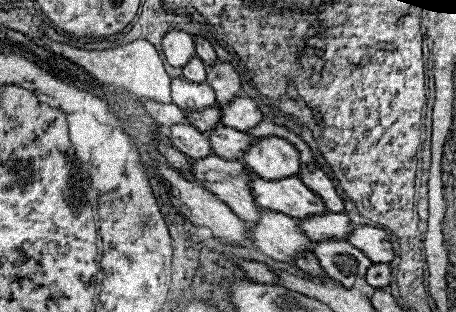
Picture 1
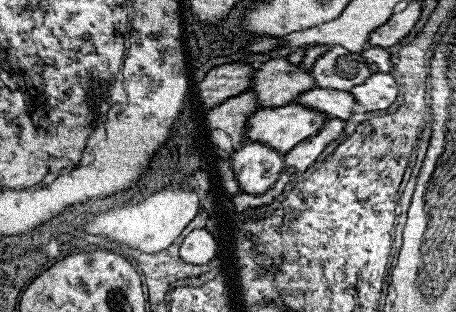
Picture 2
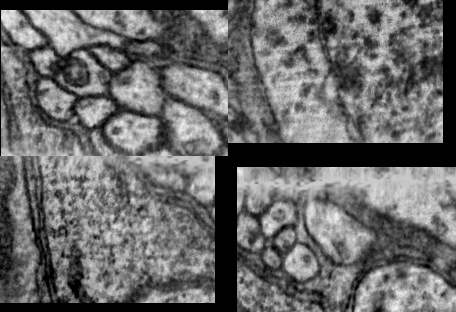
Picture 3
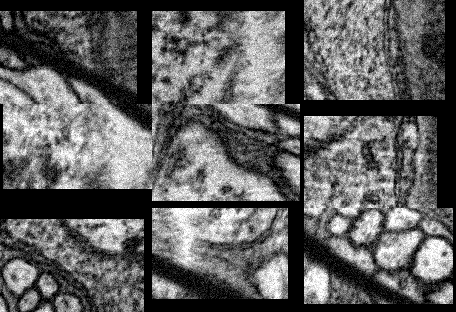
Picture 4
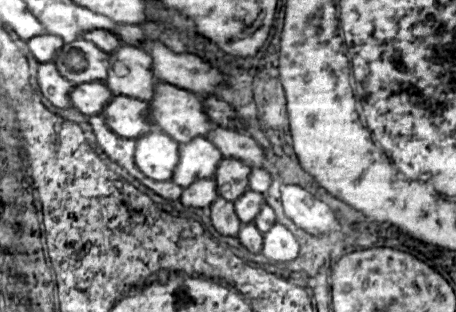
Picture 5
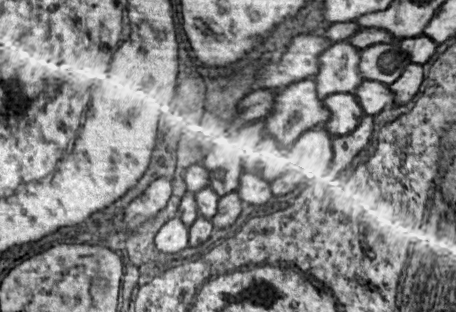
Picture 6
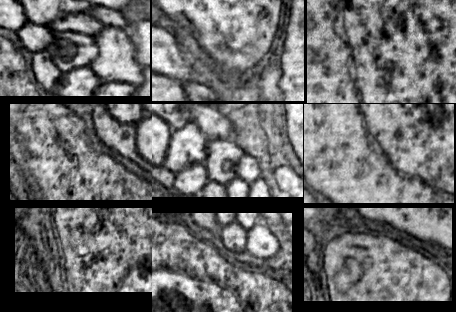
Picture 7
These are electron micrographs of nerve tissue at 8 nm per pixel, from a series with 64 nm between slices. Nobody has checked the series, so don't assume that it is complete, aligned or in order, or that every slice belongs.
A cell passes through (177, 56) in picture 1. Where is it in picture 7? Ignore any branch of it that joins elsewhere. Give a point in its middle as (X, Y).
(261, 242)

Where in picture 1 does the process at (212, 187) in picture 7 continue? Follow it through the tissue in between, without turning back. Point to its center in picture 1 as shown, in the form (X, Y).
(225, 82)

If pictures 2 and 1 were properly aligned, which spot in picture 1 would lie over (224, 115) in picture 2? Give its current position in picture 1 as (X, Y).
(235, 197)

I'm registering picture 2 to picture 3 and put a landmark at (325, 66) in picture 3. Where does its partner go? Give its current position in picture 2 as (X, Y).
(123, 73)

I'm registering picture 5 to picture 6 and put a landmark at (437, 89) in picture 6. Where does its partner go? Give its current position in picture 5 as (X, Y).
(18, 87)

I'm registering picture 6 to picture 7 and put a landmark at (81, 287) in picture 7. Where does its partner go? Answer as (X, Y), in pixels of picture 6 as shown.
(384, 311)

